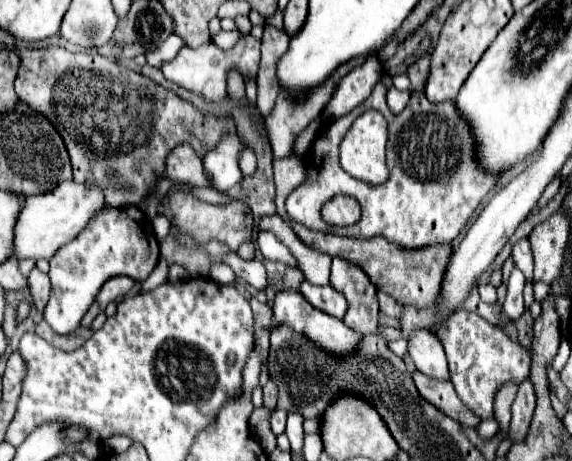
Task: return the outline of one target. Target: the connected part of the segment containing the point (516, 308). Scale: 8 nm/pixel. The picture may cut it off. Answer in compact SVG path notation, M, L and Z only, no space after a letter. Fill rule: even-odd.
M513 268L509 282L507 282L507 300L503 304L503 310L507 312L507 316L511 320L517 320L525 310L525 306L523 306L523 286L525 286L523 272Z

